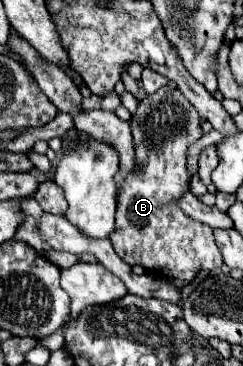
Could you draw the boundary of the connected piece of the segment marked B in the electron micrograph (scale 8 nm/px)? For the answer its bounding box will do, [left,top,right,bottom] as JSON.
[109,86,223,282]

